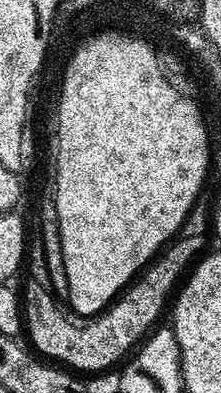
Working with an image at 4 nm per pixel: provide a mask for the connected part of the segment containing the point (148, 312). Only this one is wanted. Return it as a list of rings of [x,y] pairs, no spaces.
[[[204,235],[180,236],[172,240],[102,313],[90,319],[70,321],[59,310],[60,302],[42,280],[29,282],[21,289],[21,304],[25,333],[31,336],[30,344],[34,352],[60,366],[72,370],[84,369],[87,373],[99,373],[110,365],[118,366],[148,336],[149,330],[156,324],[154,321],[162,313],[164,316],[177,286],[184,280],[196,258],[204,252],[203,243]]]

